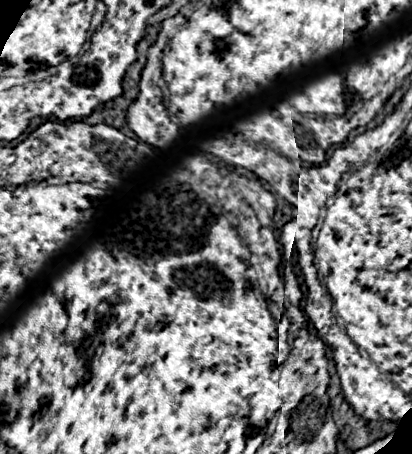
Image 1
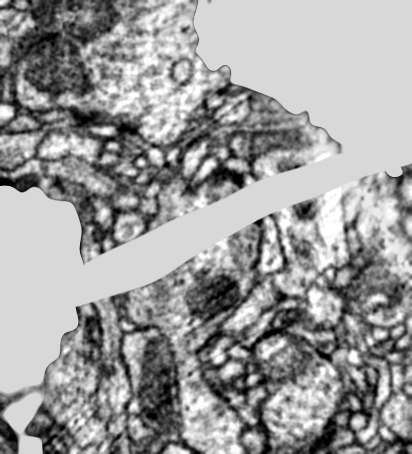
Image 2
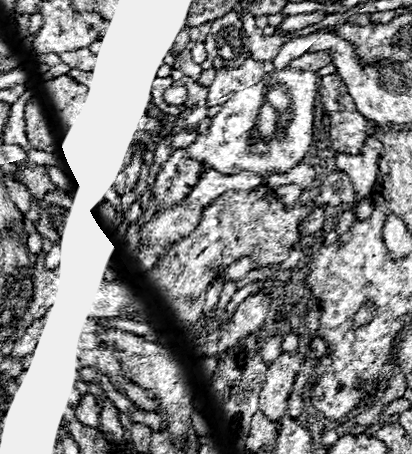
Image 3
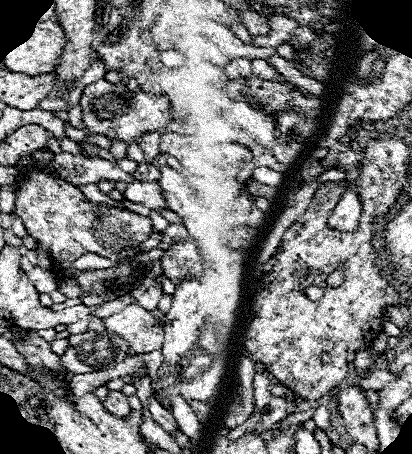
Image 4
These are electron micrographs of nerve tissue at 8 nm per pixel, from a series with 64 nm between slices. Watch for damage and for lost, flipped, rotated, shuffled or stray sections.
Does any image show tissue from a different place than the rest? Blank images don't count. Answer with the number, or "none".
1

